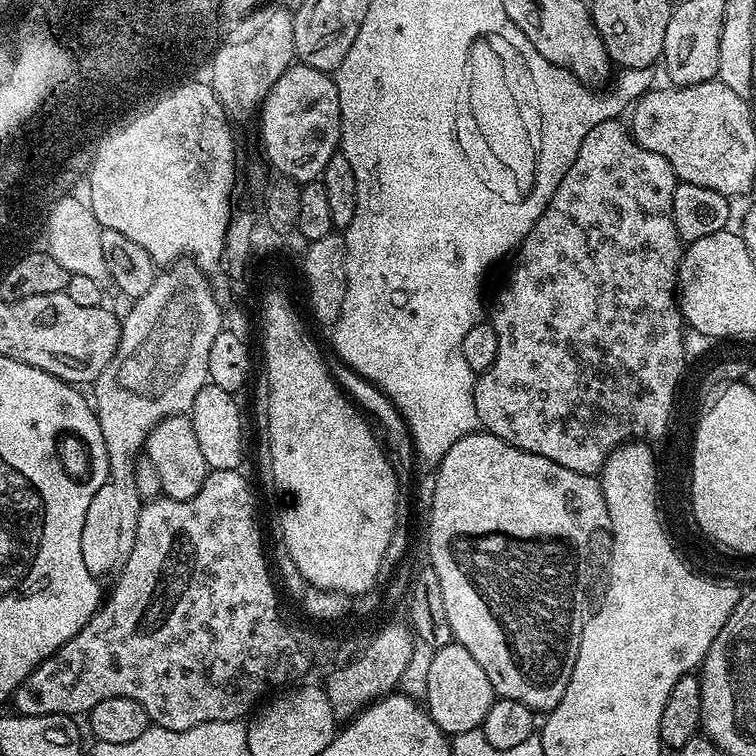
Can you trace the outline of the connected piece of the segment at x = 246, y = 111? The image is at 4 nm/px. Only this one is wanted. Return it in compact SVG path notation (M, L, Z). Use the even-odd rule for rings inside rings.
M276 8L249 36L241 40L232 38L221 44L211 56L212 77L210 83L218 102L222 102L229 117L248 116L257 111L270 94L274 82L286 74L296 60L294 46L293 13L284 8Z

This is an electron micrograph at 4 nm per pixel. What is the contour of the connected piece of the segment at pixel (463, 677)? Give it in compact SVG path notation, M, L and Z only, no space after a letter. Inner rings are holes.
M455 642L435 649L431 655L428 673L424 676L423 697L430 718L434 718L436 725L449 737L480 728L490 706L498 698L490 686L490 678L486 678L486 670L474 662L470 650Z

